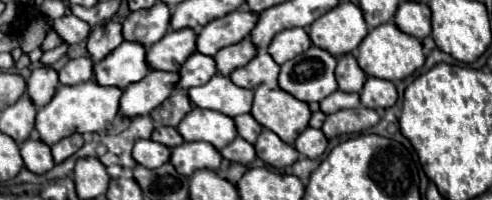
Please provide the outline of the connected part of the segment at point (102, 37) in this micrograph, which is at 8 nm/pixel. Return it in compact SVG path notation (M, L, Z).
M105 22L91 30L87 40L87 52L93 62L103 60L111 50L115 50L123 42L121 24L117 22Z

